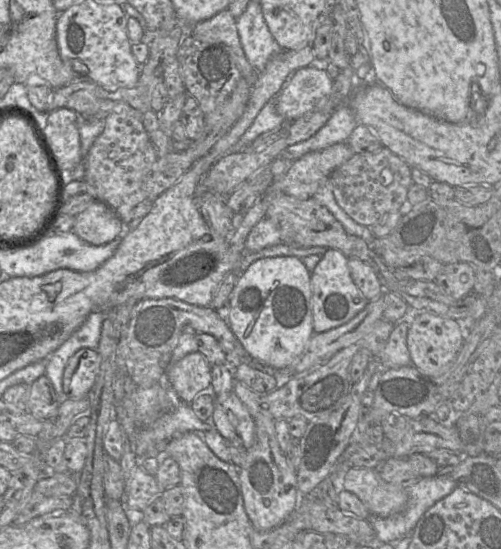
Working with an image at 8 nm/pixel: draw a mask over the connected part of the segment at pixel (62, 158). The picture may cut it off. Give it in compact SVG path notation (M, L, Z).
M61 107L39 115L50 148L59 167L70 173L82 161L77 113Z

